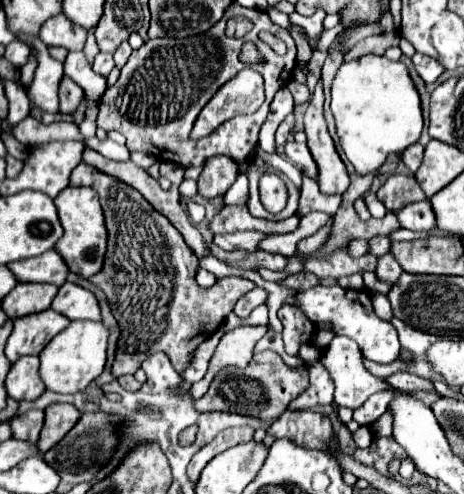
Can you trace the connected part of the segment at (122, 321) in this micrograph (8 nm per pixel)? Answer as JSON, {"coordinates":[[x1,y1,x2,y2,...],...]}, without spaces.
{"coordinates":[[81,162,71,172,71,186,93,186,97,190,109,230,105,268,91,282,107,294,121,328,113,376,133,374,153,352,165,352,173,368,183,374,197,346,221,326,235,302,255,284,245,278,223,278,211,288,201,288,195,282,197,256,189,252,177,228,129,184]]}

